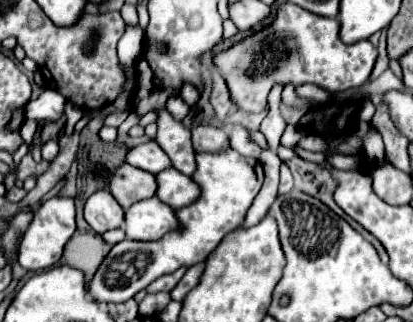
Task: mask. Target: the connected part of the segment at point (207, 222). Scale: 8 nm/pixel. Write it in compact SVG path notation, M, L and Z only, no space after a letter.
M225 147L215 153L197 153L197 171L191 179L199 185L201 193L191 205L175 209L179 229L169 231L157 241L123 239L121 243L117 243L103 259L97 275L89 285L89 293L95 301L123 303L161 275L173 273L179 267L193 267L201 263L229 231L237 229L243 223L247 209L261 189L263 173L259 171L257 175L255 161L249 161L235 149Z

